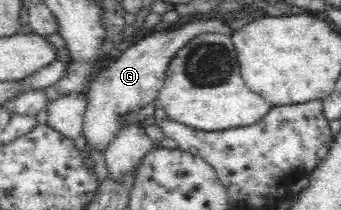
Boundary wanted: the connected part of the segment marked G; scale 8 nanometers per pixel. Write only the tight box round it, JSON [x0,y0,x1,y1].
[82,17,235,152]

